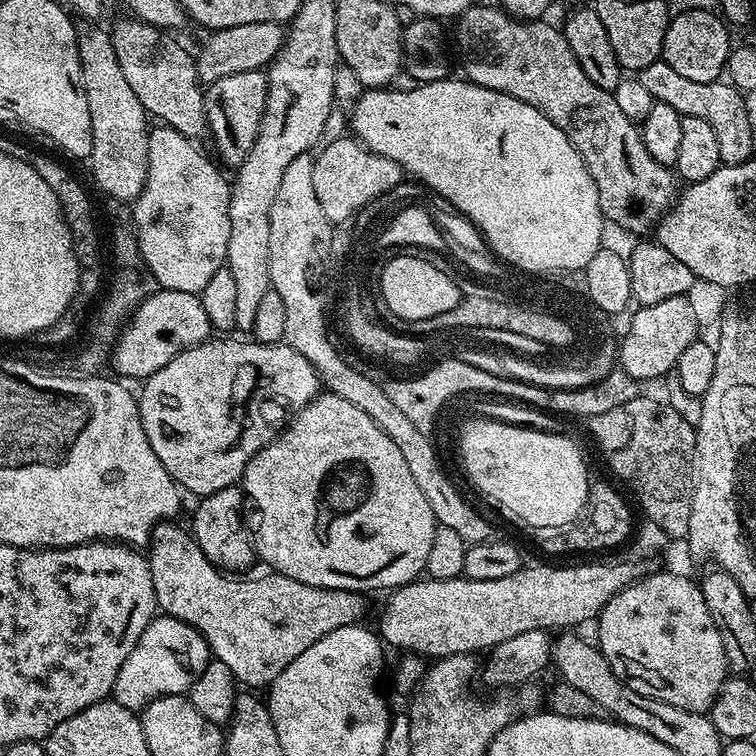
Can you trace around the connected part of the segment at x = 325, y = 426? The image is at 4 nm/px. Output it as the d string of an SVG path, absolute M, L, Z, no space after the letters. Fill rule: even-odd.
M325 391L318 394L301 412L295 413L288 421L288 427L280 433L276 439L271 440L265 448L258 450L244 471L242 491L254 507L260 511L260 521L254 531L254 552L269 564L273 573L294 578L294 582L306 582L306 586L318 586L319 588L337 588L338 590L350 590L361 594L369 594L375 588L391 590L401 588L403 584L410 584L424 572L426 557L430 555L430 546L434 543L434 534L437 530L434 510L430 510L430 502L426 502L426 494L418 490L418 482L410 475L410 469L394 446L391 438L380 429L371 417L370 412L358 410L346 398L338 398L334 393Z

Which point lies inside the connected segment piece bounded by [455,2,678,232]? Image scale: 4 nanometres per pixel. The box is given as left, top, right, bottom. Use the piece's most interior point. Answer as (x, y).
(529, 59)

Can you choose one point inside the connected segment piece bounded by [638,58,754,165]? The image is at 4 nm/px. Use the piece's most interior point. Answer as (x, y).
(720, 104)

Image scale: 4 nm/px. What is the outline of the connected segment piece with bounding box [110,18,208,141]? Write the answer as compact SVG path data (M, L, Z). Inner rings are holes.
M127 19L120 20L116 25L111 26L110 33L114 50L117 51L118 63L122 66L123 77L130 82L130 88L134 90L134 96L138 98L149 117L154 118L154 116L157 116L160 119L157 121L163 122L167 127L178 130L183 136L187 136L189 140L199 141L201 139L200 135L205 135L208 132L208 119L204 109L205 89L198 78L195 55L191 51L188 53L172 37L175 35L171 31L156 28L144 20Z

